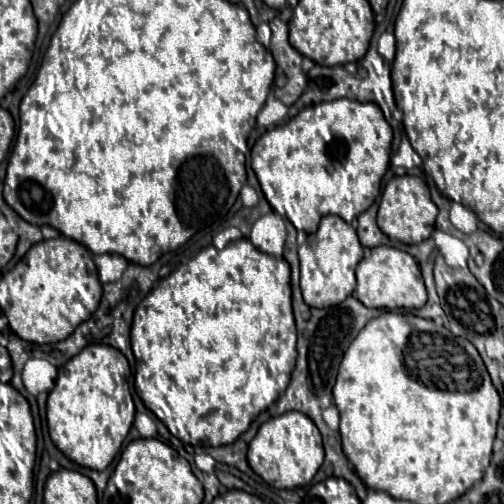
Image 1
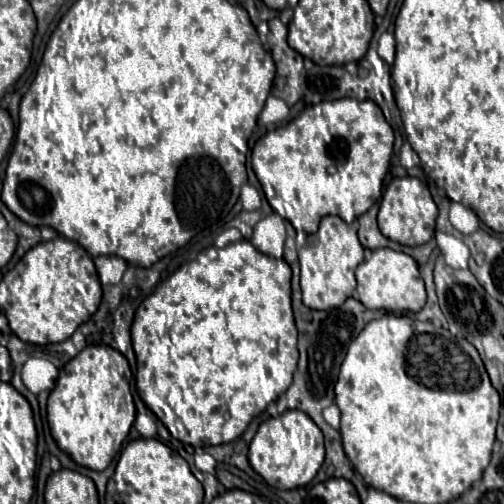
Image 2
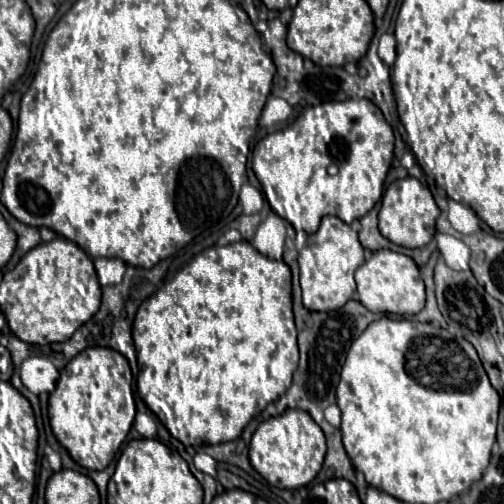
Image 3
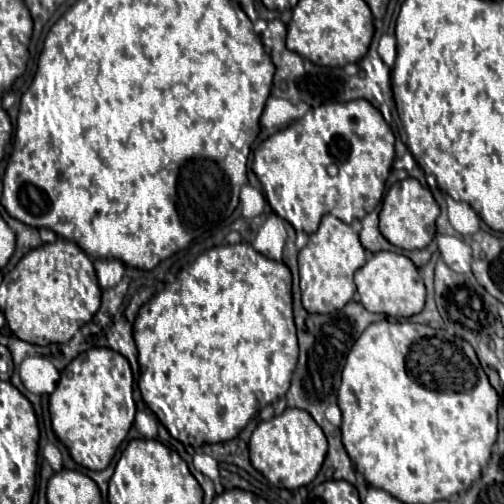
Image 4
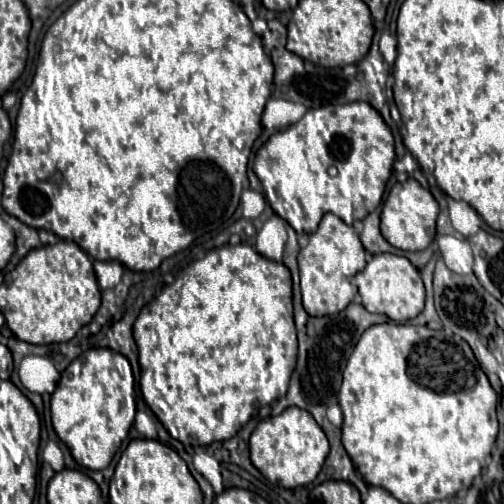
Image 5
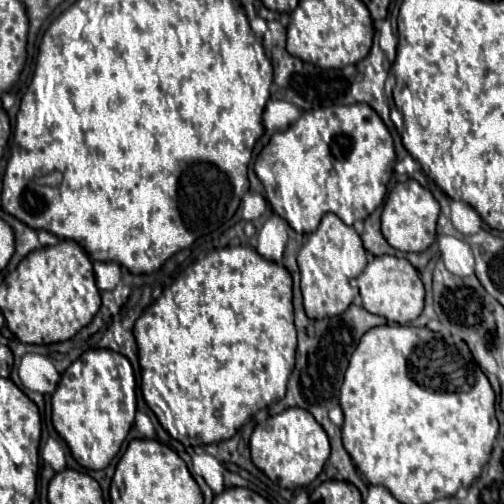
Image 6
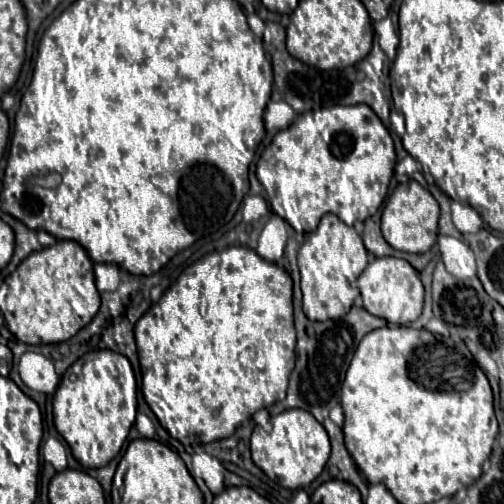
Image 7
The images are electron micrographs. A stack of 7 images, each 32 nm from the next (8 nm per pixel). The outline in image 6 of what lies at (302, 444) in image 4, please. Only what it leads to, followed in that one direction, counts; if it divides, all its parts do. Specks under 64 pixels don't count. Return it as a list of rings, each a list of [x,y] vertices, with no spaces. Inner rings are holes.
[[[288,408],[276,416],[270,416],[266,424],[258,424],[250,438],[250,452],[252,462],[276,484],[282,488],[300,488],[308,486],[324,468],[328,456],[330,456],[330,442],[316,424],[314,416],[310,412],[304,412],[302,408]]]

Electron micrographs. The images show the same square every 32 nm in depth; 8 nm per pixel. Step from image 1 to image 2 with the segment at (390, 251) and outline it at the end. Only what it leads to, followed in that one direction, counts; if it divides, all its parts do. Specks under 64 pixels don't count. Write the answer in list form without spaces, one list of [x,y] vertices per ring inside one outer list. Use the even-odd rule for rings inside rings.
[[[378,248],[372,252],[368,260],[364,260],[356,268],[356,280],[358,280],[358,300],[368,308],[368,310],[384,310],[384,312],[394,312],[394,314],[414,314],[422,310],[426,304],[426,290],[424,290],[424,280],[420,278],[418,264],[414,258],[410,258],[404,252],[396,252],[390,248]]]

